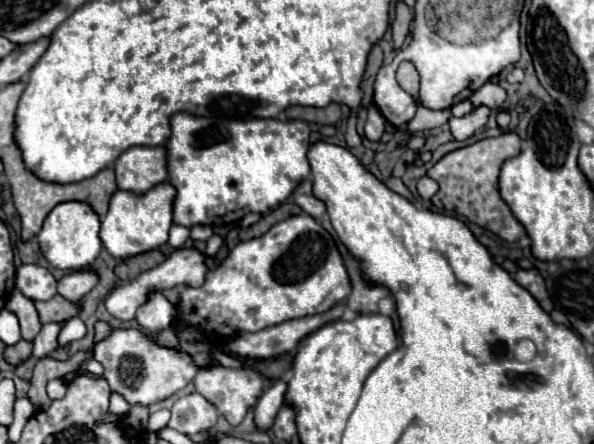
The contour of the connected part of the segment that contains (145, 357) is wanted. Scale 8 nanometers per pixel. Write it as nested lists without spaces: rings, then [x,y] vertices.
[[[114,329],[110,337],[94,345],[92,357],[104,365],[104,379],[110,391],[122,395],[130,405],[150,407],[152,403],[160,403],[184,389],[198,373],[188,353],[160,347],[138,329]]]

